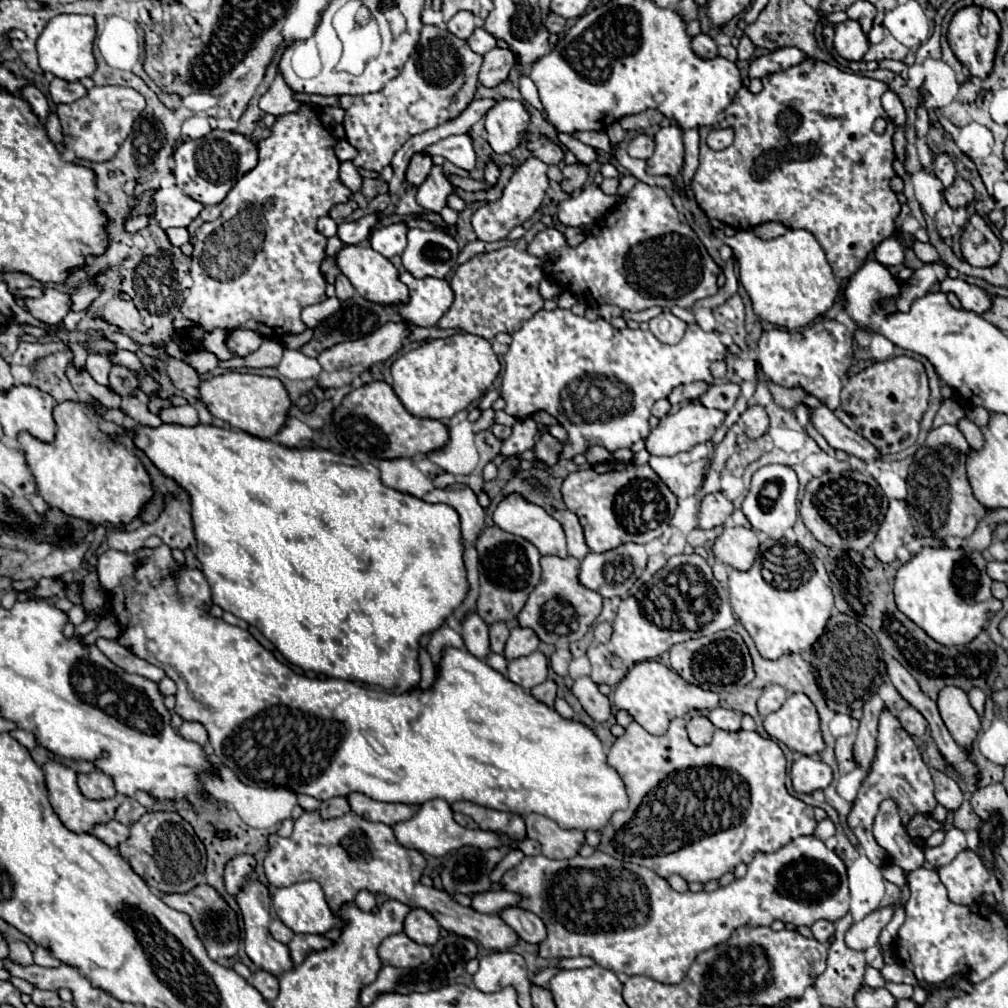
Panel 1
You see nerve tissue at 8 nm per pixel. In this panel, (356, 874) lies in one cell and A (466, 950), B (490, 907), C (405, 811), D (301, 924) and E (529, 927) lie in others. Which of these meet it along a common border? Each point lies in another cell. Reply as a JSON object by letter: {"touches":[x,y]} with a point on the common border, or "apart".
{"A":{"touches":[464,937]},"B":{"touches":[483,913]},"C":{"touches":[370,819]},"D":{"touches":[307,880]},"E":{"touches":[509,925]}}

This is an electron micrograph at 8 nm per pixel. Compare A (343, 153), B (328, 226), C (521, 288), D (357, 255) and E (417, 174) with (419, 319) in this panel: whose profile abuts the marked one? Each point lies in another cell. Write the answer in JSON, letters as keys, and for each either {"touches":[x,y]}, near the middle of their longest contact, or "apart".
{"A":"apart","B":"apart","C":{"touches":[451,302]},"D":{"touches":[407,289]},"E":"apart"}

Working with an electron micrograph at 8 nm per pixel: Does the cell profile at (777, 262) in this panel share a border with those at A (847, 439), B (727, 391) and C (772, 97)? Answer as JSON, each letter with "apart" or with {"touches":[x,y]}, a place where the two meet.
{"A":"apart","B":"apart","C":{"touches":[821,247]}}

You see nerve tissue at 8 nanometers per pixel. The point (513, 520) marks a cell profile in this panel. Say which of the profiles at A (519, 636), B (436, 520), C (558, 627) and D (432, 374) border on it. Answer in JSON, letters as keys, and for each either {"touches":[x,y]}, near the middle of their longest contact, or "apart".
{"A":"apart","B":"apart","C":{"touches":[555,555]},"D":"apart"}

